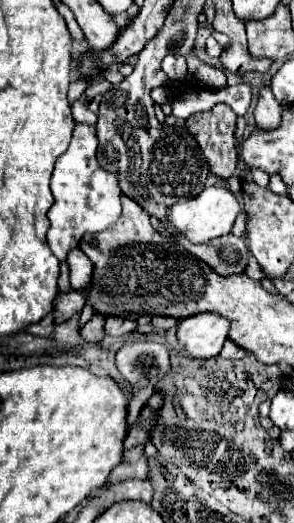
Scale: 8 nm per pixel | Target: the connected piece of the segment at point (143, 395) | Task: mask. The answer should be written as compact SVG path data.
M128 342L118 350L116 366L134 386L128 414L140 416L142 404L152 396L154 384L170 370L168 350L158 342Z

